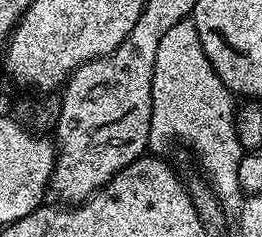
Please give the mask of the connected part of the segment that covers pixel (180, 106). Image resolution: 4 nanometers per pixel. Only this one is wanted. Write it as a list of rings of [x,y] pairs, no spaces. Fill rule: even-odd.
[[[188,19],[169,27],[169,31],[161,35],[157,63],[153,63],[148,146],[159,151],[166,141],[184,141],[199,156],[199,165],[207,172],[206,180],[219,198],[219,204],[228,214],[235,215],[243,208],[245,200],[243,185],[239,182],[239,168],[243,165],[245,150],[236,129],[237,105],[231,100],[231,90],[221,83],[201,47],[194,20]]]

